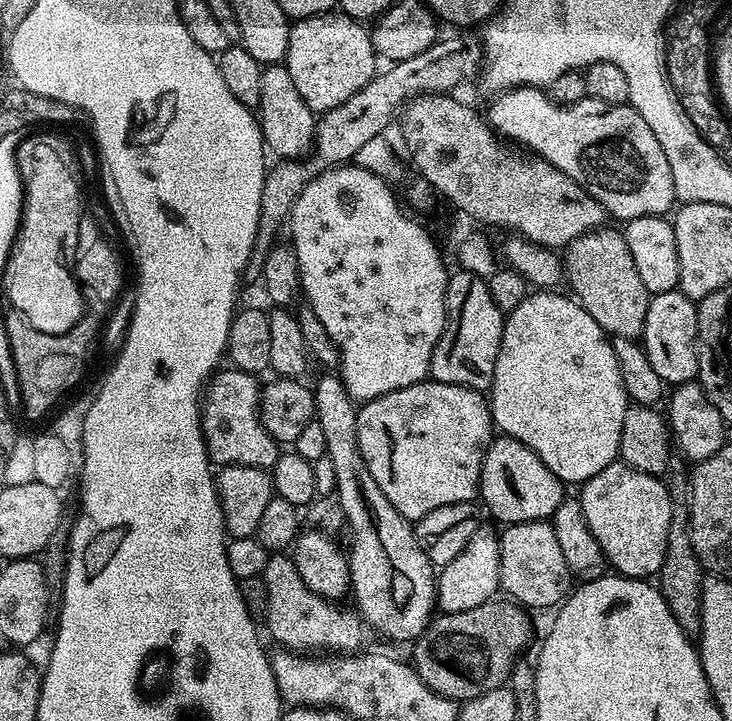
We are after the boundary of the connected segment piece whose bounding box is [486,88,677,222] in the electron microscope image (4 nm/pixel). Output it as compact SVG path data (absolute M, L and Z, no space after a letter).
M510 88L493 100L496 101L486 111L486 119L497 137L525 144L528 147L525 149L562 170L562 174L574 178L574 182L581 184L609 217L617 216L620 222L627 222L643 216L664 216L673 211L677 199L670 162L666 162L666 153L662 151L658 138L654 138L654 130L646 126L642 114L634 111L631 104L607 104L587 99L561 106L547 95L538 95L535 88Z

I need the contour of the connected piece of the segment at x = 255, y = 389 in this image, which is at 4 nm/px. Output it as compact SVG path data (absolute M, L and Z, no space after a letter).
M228 366L217 371L207 385L202 400L200 426L204 430L204 441L208 444L208 454L213 465L245 464L270 470L281 456L281 445L266 430L262 419L262 384L256 380L259 379L253 373Z

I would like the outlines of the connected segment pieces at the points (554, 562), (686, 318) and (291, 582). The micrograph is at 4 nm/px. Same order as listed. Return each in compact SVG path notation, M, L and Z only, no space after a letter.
M527 520L521 524L509 524L500 532L500 587L505 597L525 609L552 608L564 603L568 599L573 587L574 577L566 566L566 558L548 520Z
M679 290L658 292L651 297L642 335L642 347L650 366L662 378L665 385L686 384L697 379L700 370L700 354L696 347L697 301L691 300Z
M280 554L269 555L263 574L268 599L268 632L280 643L277 645L297 654L309 650L327 650L332 654L355 653L361 647L360 628L355 618L346 609L340 608L344 606L310 591L291 558L284 557L283 560L282 557Z

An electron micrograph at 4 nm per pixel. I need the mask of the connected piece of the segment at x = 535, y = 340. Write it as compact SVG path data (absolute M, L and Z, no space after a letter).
M536 290L527 296L522 302L522 306L518 306L513 312L507 313L502 342L500 343L498 358L494 366L494 378L492 379L490 389L490 407L492 409L493 425L503 435L513 436L518 442L522 442L530 450L534 450L534 454L538 454L538 458L542 458L542 462L546 462L546 466L550 466L552 473L559 480L564 481L565 485L583 485L584 481L594 478L594 474L598 474L598 470L606 470L606 466L613 464L617 457L619 457L620 439L622 438L622 418L626 418L626 410L629 403L628 396L624 392L622 374L618 370L618 358L612 349L610 336L587 313L577 299L568 294L563 296L560 290Z

